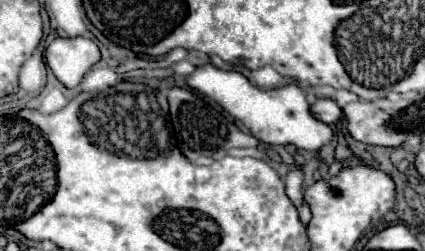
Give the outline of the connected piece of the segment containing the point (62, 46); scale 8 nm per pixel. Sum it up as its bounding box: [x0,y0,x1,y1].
[46,38,100,88]

